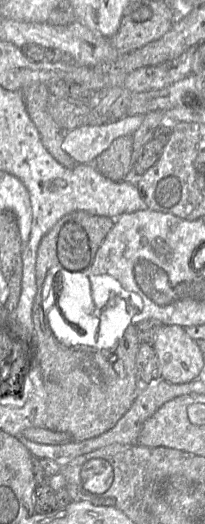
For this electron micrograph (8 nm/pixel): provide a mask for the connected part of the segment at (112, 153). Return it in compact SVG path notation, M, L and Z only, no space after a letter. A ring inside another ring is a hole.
M133 136L115 139L107 150L94 161L94 166L106 178L121 182L131 178Z

